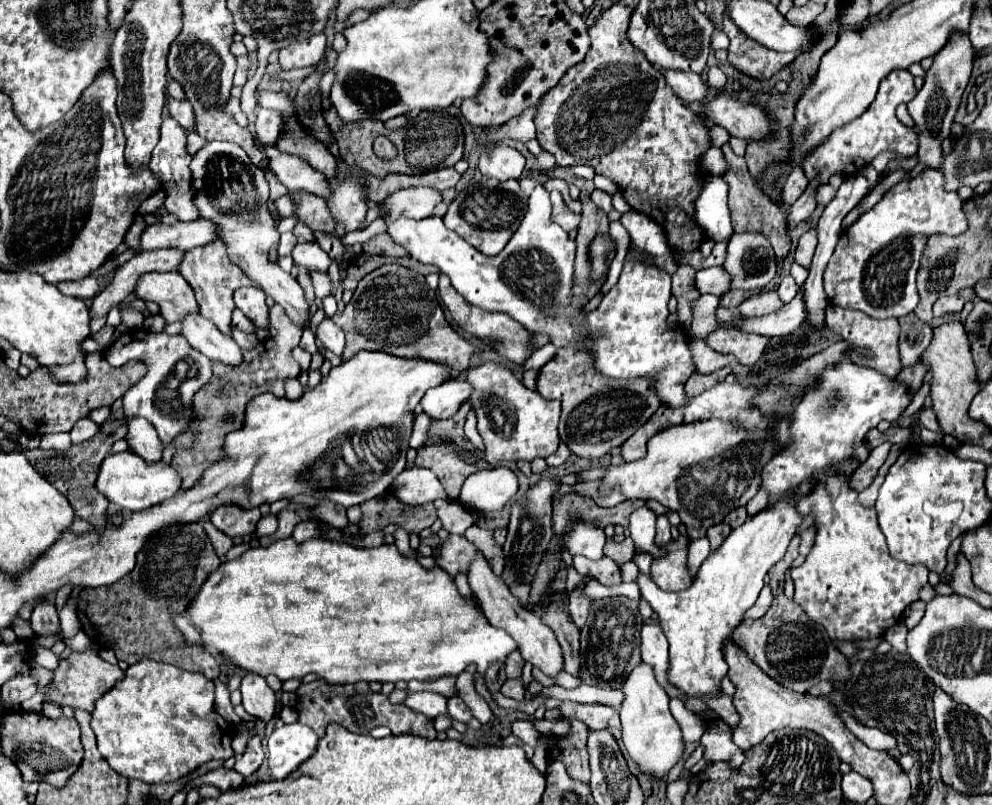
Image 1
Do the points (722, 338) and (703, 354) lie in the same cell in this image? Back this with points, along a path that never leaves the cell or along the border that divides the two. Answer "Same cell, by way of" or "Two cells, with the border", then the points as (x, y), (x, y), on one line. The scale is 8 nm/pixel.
Two cells, with the border (706, 340), (707, 345), (710, 345), (715, 351), (718, 351), (719, 353), (734, 355), (735, 361)

